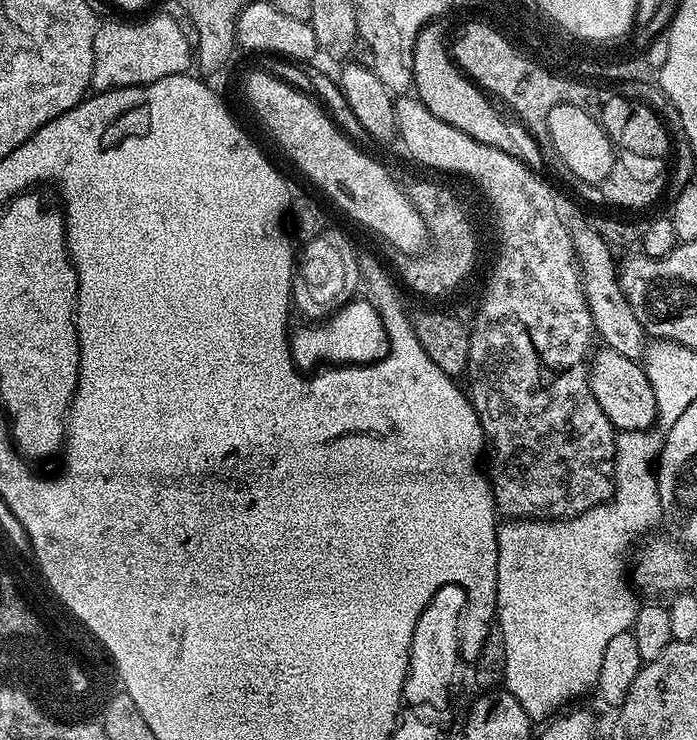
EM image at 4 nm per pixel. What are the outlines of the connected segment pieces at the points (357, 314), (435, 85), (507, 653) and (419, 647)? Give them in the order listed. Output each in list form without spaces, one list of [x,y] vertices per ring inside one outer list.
[[[361,298],[350,300],[319,326],[308,327],[312,328],[295,329],[289,337],[292,360],[303,372],[313,371],[325,364],[359,366],[376,363],[383,360],[389,352],[389,340],[380,315],[368,301]]]
[[[440,22],[427,24],[414,42],[412,86],[416,99],[424,103],[426,110],[430,110],[434,118],[442,118],[442,122],[454,126],[454,130],[462,130],[462,134],[470,134],[474,142],[494,146],[494,150],[502,150],[502,154],[510,154],[510,158],[518,158],[518,162],[522,162],[530,169],[540,170],[545,167],[540,147],[524,125],[512,118],[507,120],[499,112],[501,109],[486,95],[484,89],[473,84],[460,71],[452,57],[449,45],[444,45],[444,28]]]
[[[623,432],[616,433],[616,455],[614,457],[614,495],[611,500],[604,504],[594,506],[582,514],[572,516],[569,520],[508,520],[501,523],[496,529],[498,538],[498,586],[496,587],[496,624],[498,625],[498,636],[504,643],[504,684],[503,687],[518,702],[522,702],[522,710],[533,722],[544,722],[555,717],[556,712],[563,704],[568,704],[571,700],[576,700],[579,696],[584,696],[588,691],[595,689],[599,682],[599,674],[602,670],[602,660],[605,657],[606,646],[618,634],[631,629],[636,609],[638,607],[637,595],[630,587],[626,579],[626,564],[624,568],[624,555],[628,552],[628,547],[651,526],[657,519],[661,519],[660,499],[658,498],[658,486],[656,485],[656,473],[654,471],[654,461],[658,456],[658,449],[662,443],[661,437],[648,436],[644,432]]]
[[[447,584],[434,594],[427,608],[419,615],[411,639],[408,676],[404,682],[404,700],[415,704],[416,700],[428,700],[434,706],[444,706],[446,698],[458,690],[460,667],[464,661],[460,656],[460,626],[468,596],[460,584]]]

